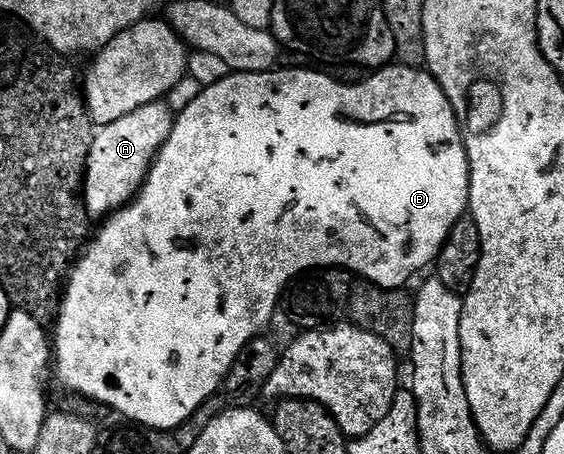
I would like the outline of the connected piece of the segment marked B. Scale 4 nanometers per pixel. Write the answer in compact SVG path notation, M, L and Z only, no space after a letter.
M391 64L380 69L372 78L367 78L364 82L355 82L352 86L346 86L343 82L334 82L327 74L318 74L315 70L279 70L272 68L265 74L240 74L231 72L220 82L200 89L199 95L184 108L178 111L173 132L169 132L169 140L160 148L155 155L155 163L151 165L146 180L143 182L138 194L133 201L124 206L121 210L116 210L114 214L106 219L107 222L99 230L99 235L95 239L92 237L86 243L85 249L80 253L76 263L71 268L71 273L65 283L65 289L61 295L57 321L53 330L53 370L59 373L59 378L71 390L76 390L79 394L84 394L87 398L92 398L95 402L104 402L107 406L112 406L119 414L124 414L124 419L138 424L143 428L153 430L173 430L178 428L182 422L188 422L191 417L199 411L199 407L208 401L207 398L214 390L218 391L223 385L229 368L235 363L235 357L240 354L248 342L260 333L259 330L275 314L275 306L280 305L283 291L295 281L301 274L309 270L320 268L342 268L360 279L373 282L376 286L384 286L390 290L398 290L406 287L407 281L414 276L418 270L423 270L427 265L434 263L439 257L439 250L443 246L444 240L449 236L449 232L457 224L457 220L468 213L471 200L471 161L467 159L467 149L463 143L463 131L459 125L459 120L455 116L455 109L449 104L445 92L439 86L438 80L432 78L430 73L413 66L402 64Z

